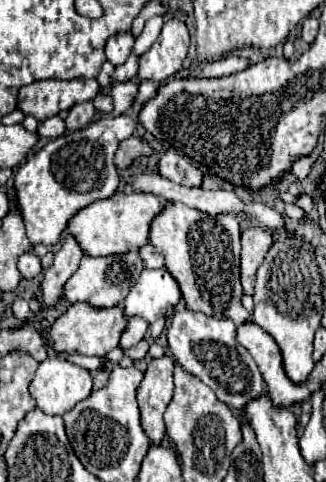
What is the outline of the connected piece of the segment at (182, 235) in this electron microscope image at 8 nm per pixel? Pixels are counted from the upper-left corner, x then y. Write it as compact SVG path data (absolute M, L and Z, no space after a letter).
M168 201L150 223L150 243L164 255L166 269L178 281L190 311L234 321L244 317L244 307L240 303L240 235L236 215L206 215L184 203Z

